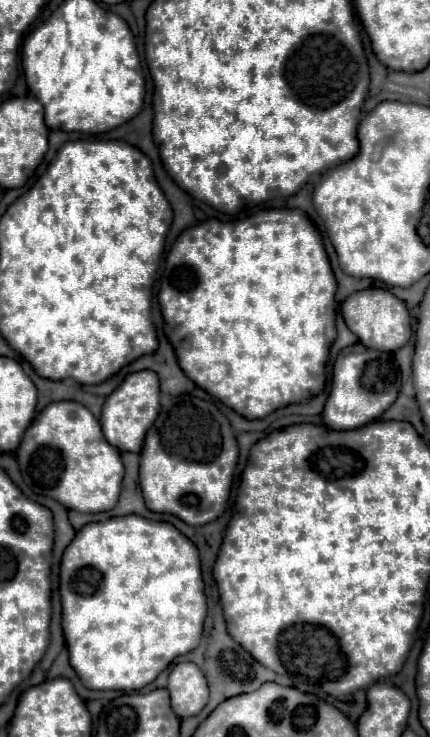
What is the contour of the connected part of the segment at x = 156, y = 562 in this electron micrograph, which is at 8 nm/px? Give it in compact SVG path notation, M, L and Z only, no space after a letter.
M128 514L120 518L110 518L106 522L94 522L86 524L76 538L70 542L70 546L64 550L62 564L60 564L60 596L62 596L62 630L66 636L66 646L70 652L70 664L78 672L82 684L90 690L140 690L146 684L154 682L156 676L170 666L170 662L176 656L182 656L190 650L194 650L200 644L202 630L204 630L204 618L208 612L206 606L206 594L204 594L204 580L200 570L200 558L198 548L172 524L168 522L152 522L148 518L142 518L138 514Z

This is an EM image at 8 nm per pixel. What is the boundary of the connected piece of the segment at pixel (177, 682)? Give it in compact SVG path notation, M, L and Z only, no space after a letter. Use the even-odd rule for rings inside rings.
M180 662L168 676L168 692L172 708L180 718L198 714L208 702L208 684L202 670L194 662Z

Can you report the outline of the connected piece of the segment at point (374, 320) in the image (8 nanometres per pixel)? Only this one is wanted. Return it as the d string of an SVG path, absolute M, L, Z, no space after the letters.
M368 288L348 296L342 304L342 316L346 320L346 326L360 338L366 348L396 352L412 336L412 322L406 304L384 288Z

